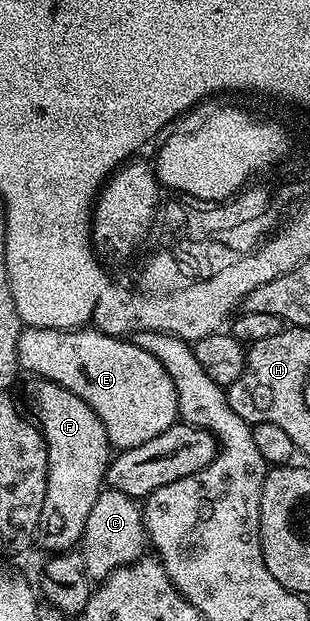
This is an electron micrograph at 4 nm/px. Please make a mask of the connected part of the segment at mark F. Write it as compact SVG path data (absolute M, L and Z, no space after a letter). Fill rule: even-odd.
M28 379L24 393L32 409L40 413L38 428L48 448L46 495L40 512L35 540L44 551L68 551L79 542L86 527L86 515L94 507L100 490L105 488L110 446L102 419L78 395L56 381Z

